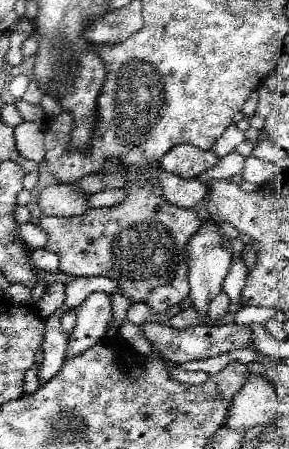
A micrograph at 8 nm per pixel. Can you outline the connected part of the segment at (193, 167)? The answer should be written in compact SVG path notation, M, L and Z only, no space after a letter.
M177 145L163 155L161 167L183 179L193 179L199 173L215 167L217 161L217 155L211 151L201 151L193 145Z

